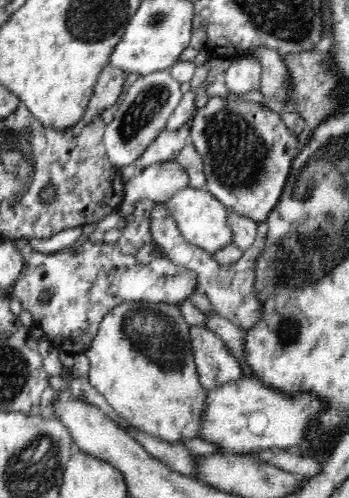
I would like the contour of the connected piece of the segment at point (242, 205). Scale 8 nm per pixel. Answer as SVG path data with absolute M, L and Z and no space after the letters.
M234 94L210 96L205 106L198 109L190 126L190 143L202 157L206 187L222 205L234 213L244 215L256 223L267 222L272 210L279 204L284 184L290 174L290 164L302 152L302 143L280 115L252 101L243 101Z

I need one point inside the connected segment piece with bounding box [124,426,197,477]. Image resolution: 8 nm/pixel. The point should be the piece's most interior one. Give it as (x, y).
(175, 456)

